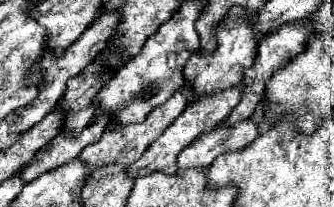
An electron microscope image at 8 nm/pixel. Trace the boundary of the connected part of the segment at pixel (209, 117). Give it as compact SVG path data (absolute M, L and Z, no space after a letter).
M241 85L237 87L231 87L219 95L207 95L203 99L199 99L199 103L195 105L189 105L167 129L165 133L143 153L143 157L139 161L135 161L133 165L127 167L127 177L131 179L137 179L137 177L143 177L147 173L155 173L155 171L161 171L165 175L175 175L177 173L177 155L187 147L191 145L195 139L199 139L201 135L209 133L211 129L215 129L215 125L219 125L223 119L227 119L227 115L231 113L231 109L241 101Z

